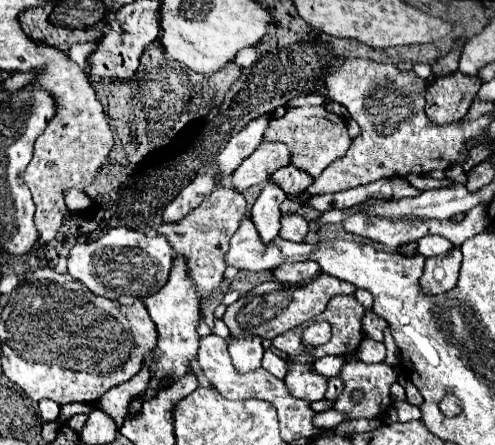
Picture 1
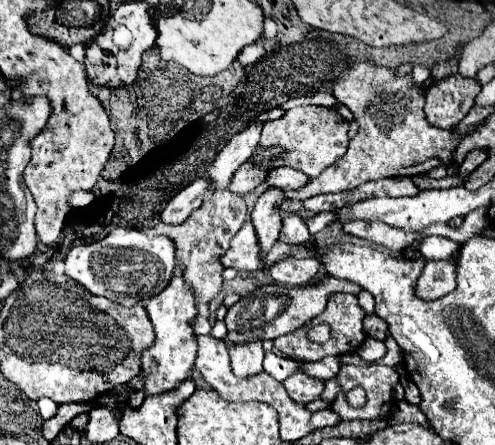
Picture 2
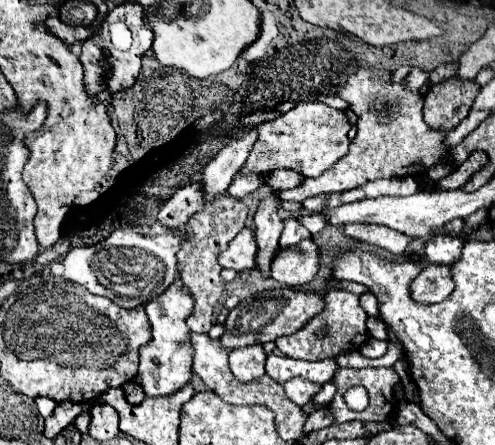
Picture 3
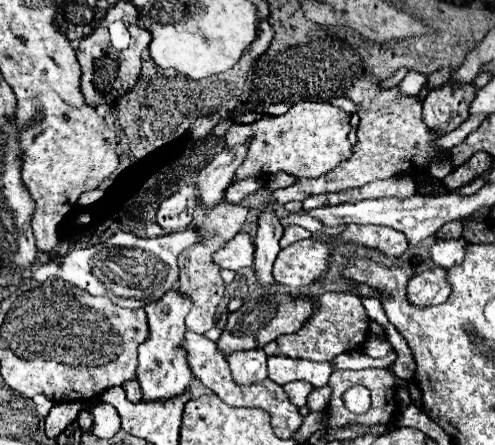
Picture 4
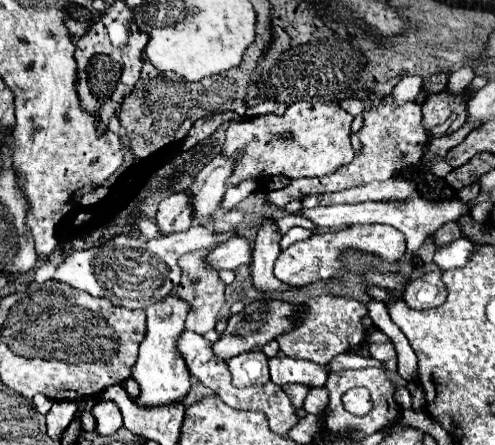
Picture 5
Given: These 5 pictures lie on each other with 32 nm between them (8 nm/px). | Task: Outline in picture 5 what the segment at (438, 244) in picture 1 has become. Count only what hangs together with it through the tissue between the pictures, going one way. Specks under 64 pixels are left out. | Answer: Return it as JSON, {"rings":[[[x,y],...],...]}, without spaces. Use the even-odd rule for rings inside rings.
{"rings":[[[458,238],[450,244],[444,246],[436,246],[434,248],[434,262],[442,268],[442,270],[452,270],[452,268],[460,268],[468,262],[468,254],[472,254],[472,248],[476,248],[478,244],[470,242],[468,238]]]}

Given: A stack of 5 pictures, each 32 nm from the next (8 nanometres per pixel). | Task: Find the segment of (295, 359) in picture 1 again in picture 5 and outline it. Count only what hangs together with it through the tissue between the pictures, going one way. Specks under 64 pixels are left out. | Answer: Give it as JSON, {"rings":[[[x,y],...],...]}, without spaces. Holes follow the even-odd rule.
{"rings":[[[286,384],[286,386],[284,386],[284,392],[288,394],[290,402],[296,406],[296,409],[299,409],[302,408],[302,404],[304,404],[306,394],[310,392],[310,386],[306,386],[306,384]]]}

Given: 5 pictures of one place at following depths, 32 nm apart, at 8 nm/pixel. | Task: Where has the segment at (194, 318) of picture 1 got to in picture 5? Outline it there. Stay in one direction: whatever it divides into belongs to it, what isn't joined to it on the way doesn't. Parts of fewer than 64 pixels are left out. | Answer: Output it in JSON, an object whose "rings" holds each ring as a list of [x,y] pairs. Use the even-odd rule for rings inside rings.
{"rings":[[[168,294],[164,300],[146,308],[148,332],[140,344],[138,362],[132,370],[132,378],[140,384],[138,404],[170,404],[172,400],[182,400],[190,392],[192,374],[186,368],[186,362],[176,348],[180,334],[184,332],[184,320],[188,314],[188,302],[176,294]]]}

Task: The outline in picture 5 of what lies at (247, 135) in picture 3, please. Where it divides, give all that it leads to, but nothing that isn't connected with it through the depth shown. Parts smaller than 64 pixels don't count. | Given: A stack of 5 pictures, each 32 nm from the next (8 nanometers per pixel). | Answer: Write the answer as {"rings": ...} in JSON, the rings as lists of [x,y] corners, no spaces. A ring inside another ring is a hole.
{"rings":[[[218,154],[194,178],[190,192],[194,202],[194,218],[198,218],[200,224],[206,224],[208,214],[212,214],[220,206],[226,192],[226,182],[232,176],[234,166],[236,164],[232,158]]]}

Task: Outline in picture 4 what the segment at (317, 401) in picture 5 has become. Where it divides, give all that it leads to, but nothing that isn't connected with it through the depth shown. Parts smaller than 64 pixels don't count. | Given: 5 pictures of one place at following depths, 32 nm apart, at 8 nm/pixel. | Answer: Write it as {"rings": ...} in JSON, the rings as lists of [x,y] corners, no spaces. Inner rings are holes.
{"rings":[[[326,384],[322,388],[316,388],[310,398],[308,398],[308,408],[312,412],[320,412],[320,410],[326,410],[328,402],[330,402],[330,394],[332,394],[332,388]]]}

